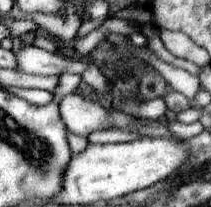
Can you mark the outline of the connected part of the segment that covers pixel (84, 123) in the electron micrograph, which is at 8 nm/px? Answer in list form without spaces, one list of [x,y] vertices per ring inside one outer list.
[[[69,93],[61,99],[59,111],[61,111],[61,119],[67,125],[67,129],[73,131],[75,135],[83,135],[83,137],[97,131],[99,127],[127,129],[135,121],[135,117],[131,117],[131,115],[109,113],[101,105],[87,101],[87,99],[81,99],[75,93]]]

